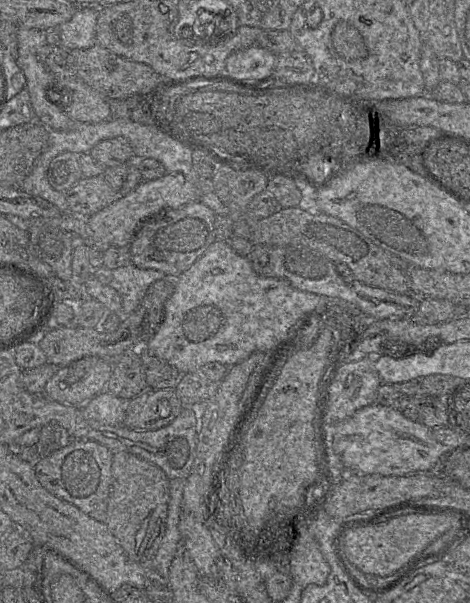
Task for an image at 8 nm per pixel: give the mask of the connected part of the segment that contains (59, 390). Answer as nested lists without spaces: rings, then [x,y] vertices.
[[[86,356],[60,367],[46,383],[43,394],[61,404],[83,407],[106,390],[111,373],[111,361]]]

